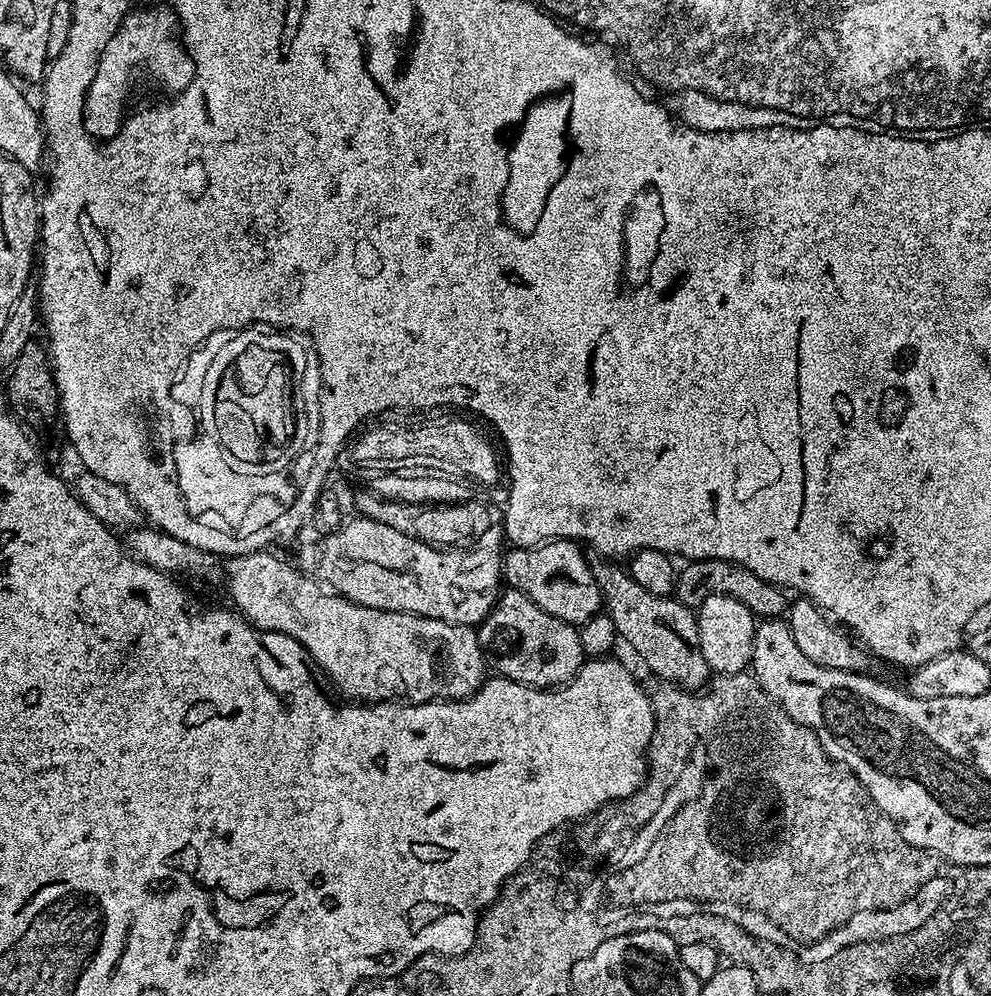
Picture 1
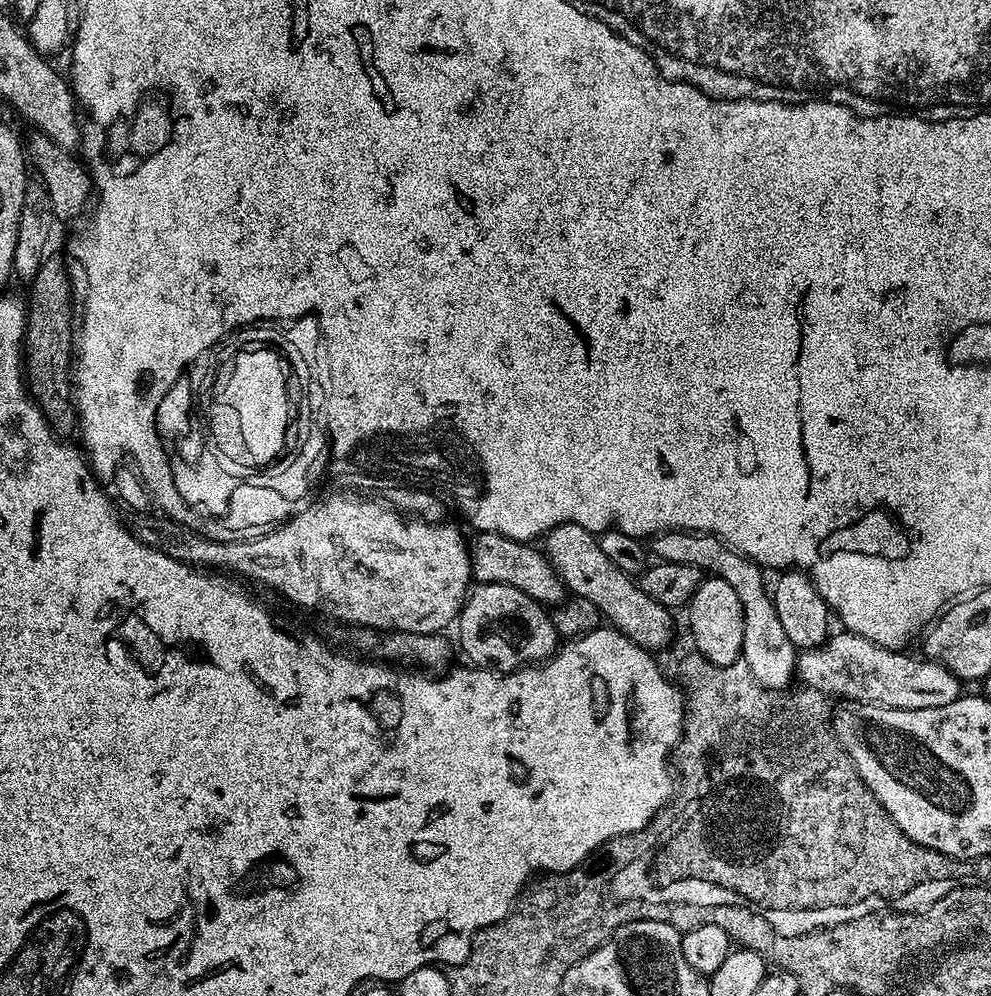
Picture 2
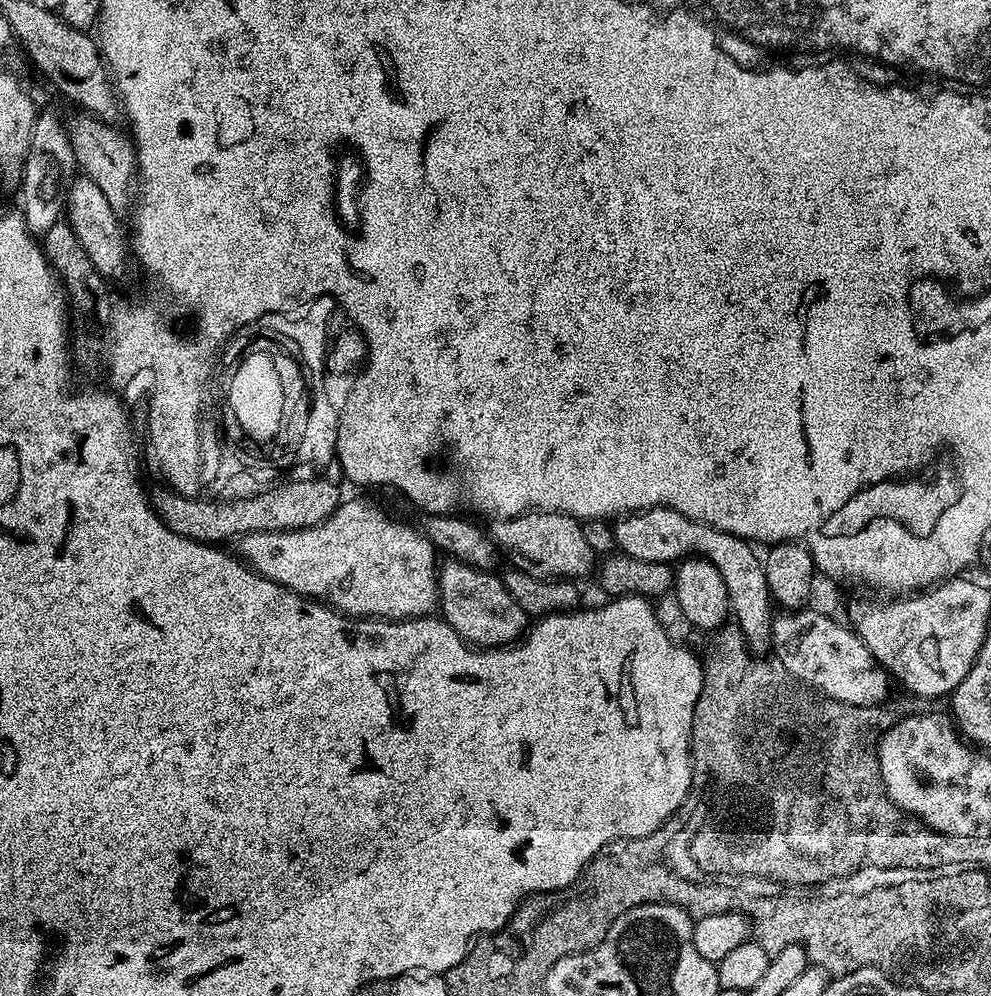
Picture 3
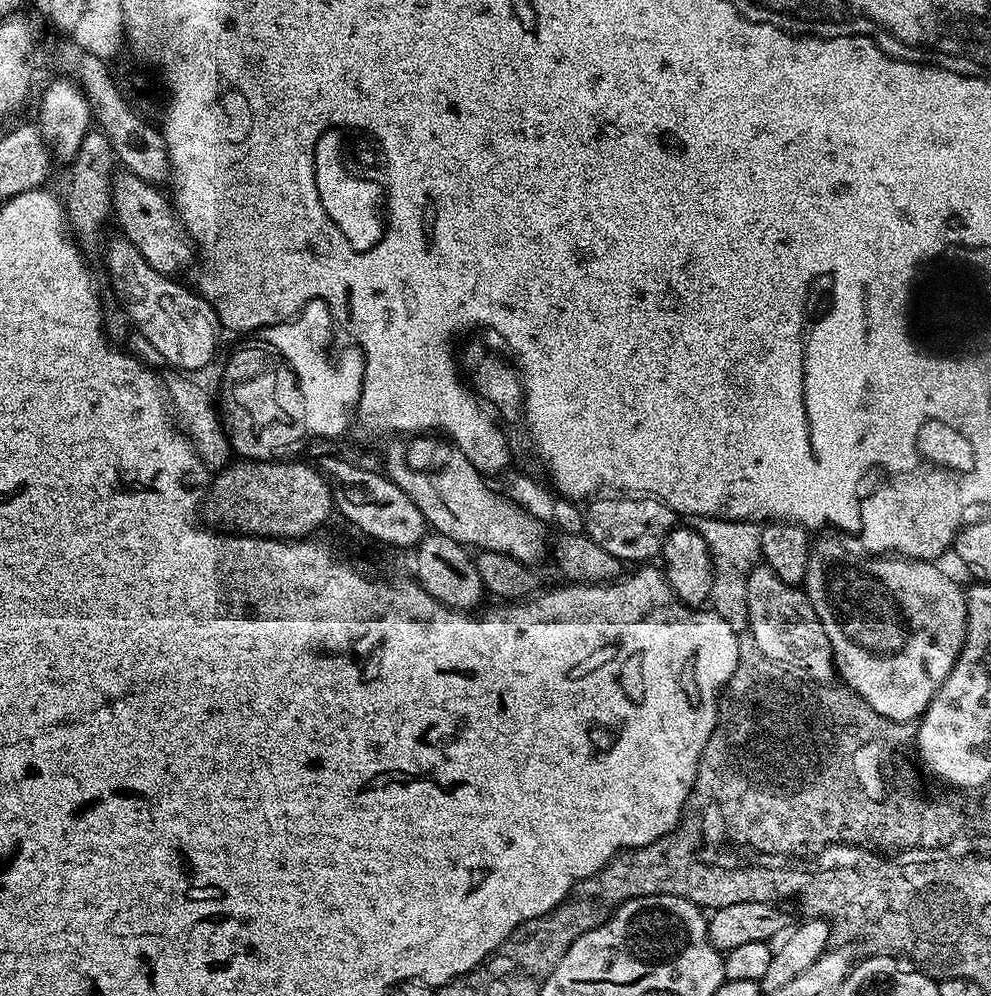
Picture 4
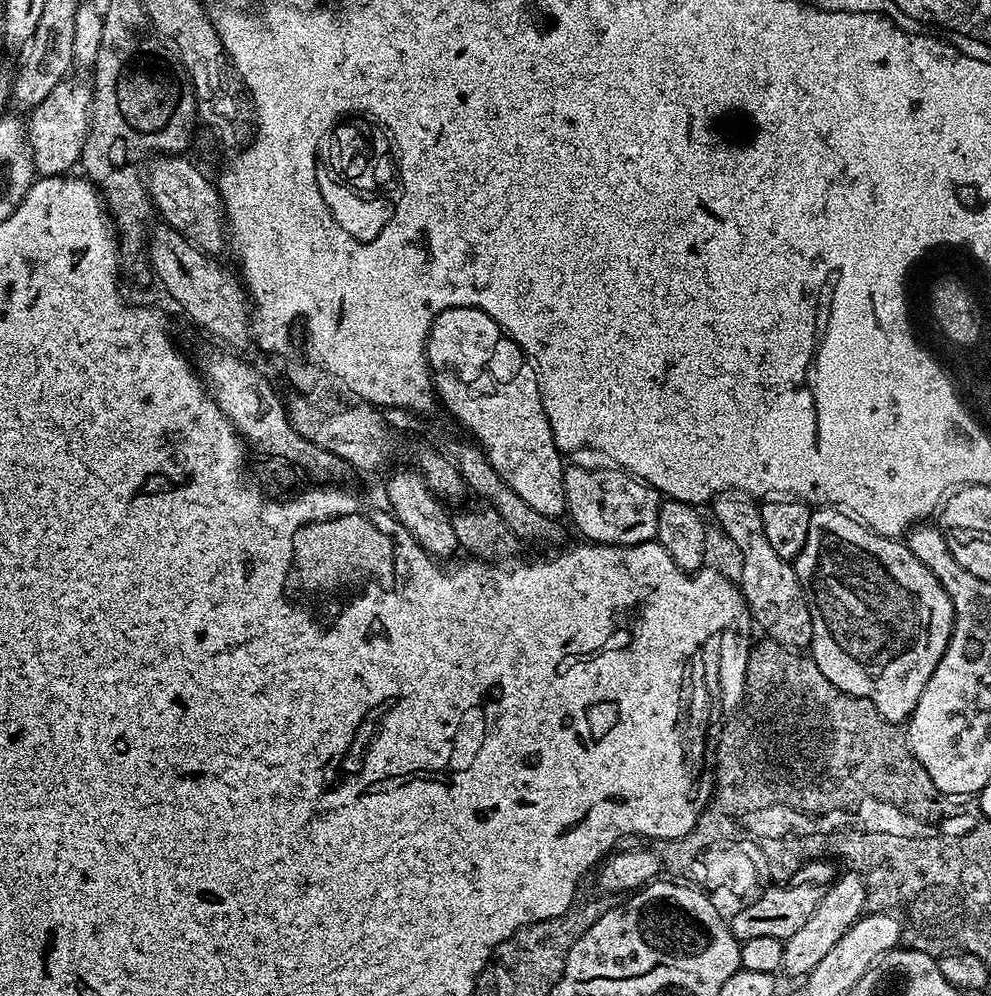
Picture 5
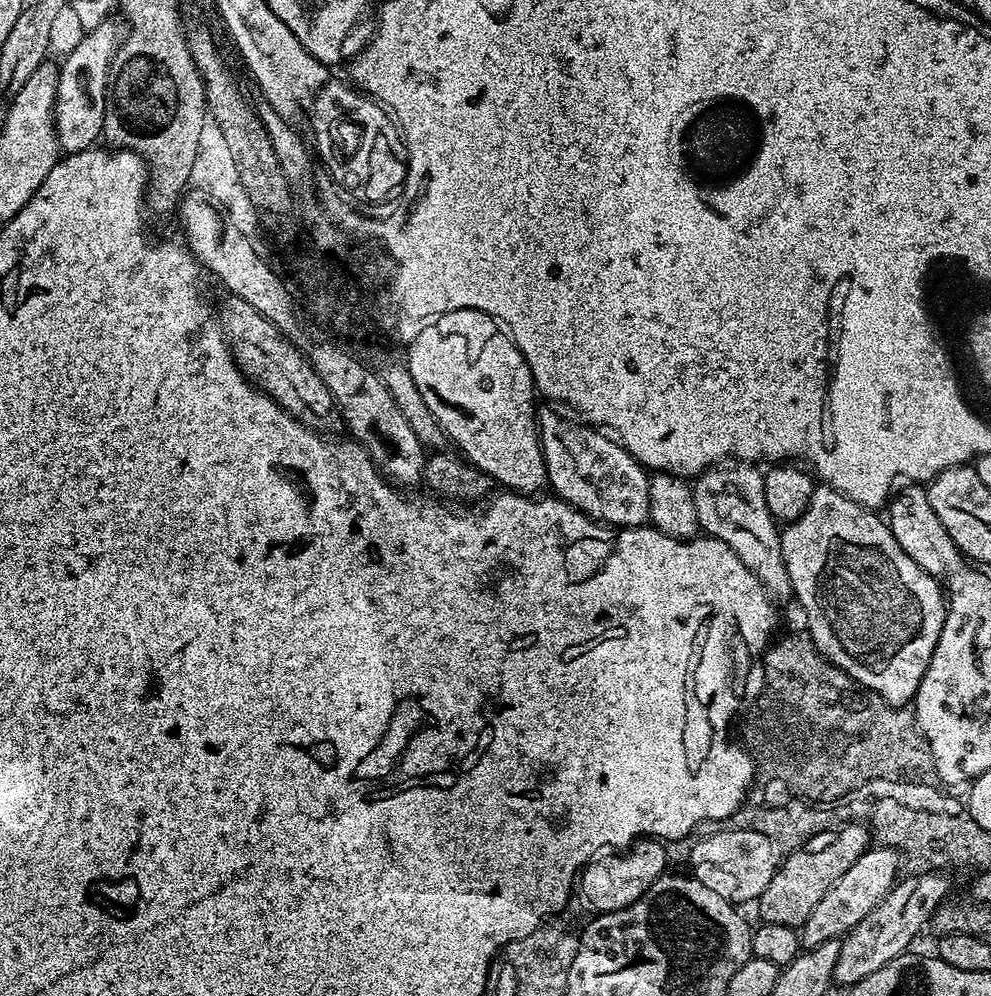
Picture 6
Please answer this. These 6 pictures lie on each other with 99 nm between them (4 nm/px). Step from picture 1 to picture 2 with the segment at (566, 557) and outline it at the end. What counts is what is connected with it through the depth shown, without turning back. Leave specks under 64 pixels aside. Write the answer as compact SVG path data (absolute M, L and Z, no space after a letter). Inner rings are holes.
M476 532L473 537L469 556L472 559L472 575L479 583L514 586L545 606L555 606L565 599L564 581L543 551L536 549L535 552L531 543L511 540L497 532Z

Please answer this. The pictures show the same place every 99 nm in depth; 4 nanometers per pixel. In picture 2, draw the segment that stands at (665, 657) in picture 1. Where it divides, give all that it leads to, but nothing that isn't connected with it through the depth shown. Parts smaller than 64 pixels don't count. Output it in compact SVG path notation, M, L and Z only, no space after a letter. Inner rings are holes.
M559 524L543 537L542 551L564 581L565 589L571 595L590 598L590 602L598 606L601 617L606 618L611 627L626 634L626 638L649 650L664 648L671 642L673 613L654 602L629 573L618 570L618 566L602 554L597 533L577 524Z

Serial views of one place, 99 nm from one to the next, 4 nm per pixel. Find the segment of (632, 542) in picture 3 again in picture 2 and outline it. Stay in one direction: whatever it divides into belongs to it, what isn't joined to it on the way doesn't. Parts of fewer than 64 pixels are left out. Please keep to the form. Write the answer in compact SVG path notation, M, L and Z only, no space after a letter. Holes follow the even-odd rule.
M658 532L651 537L650 548L661 561L669 560L689 564L705 573L730 582L738 602L742 602L742 660L750 668L754 678L766 688L786 689L798 672L798 650L786 638L786 629L778 618L776 604L772 600L769 585L764 585L765 569L755 564L749 556L736 551L730 544L706 532ZM656 551L656 552L655 552ZM793 676L793 680L792 680Z

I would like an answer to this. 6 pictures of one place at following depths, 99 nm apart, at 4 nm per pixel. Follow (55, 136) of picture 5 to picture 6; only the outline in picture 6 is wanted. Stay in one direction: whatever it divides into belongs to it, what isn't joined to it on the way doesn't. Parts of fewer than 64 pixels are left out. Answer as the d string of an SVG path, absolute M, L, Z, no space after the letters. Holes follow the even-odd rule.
M109 18L100 26L85 31L82 42L70 50L68 56L63 57L59 65L60 78L58 80L58 94L56 95L56 134L60 138L61 149L65 153L81 152L93 147L101 139L104 130L104 107L108 101L108 75L112 69L112 59L116 57L116 51L120 49L122 28Z

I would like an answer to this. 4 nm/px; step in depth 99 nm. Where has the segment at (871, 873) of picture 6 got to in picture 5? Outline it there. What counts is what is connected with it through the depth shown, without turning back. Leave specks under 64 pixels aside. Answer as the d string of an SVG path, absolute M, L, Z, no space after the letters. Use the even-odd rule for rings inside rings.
M851 870L845 872L845 876L844 873L840 874L833 880L822 902L818 902L818 910L814 910L814 914L810 914L807 922L784 941L783 975L797 976L797 978L809 976L814 966L818 966L818 962L822 962L822 958L826 958L826 953L838 943L838 938L842 938L842 934L846 934L846 930L850 930L850 926L854 926L854 922L865 915L866 905L870 900L866 881L859 872Z

